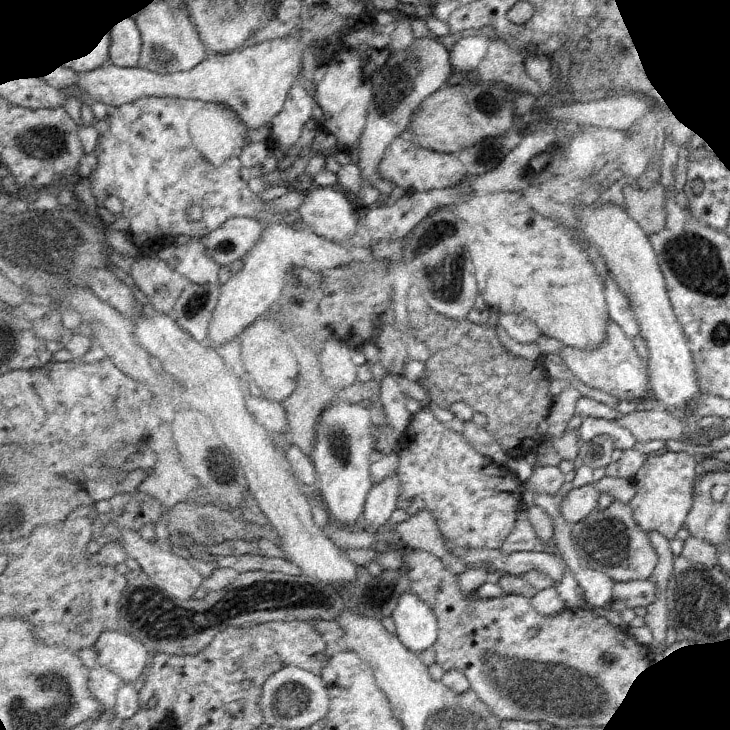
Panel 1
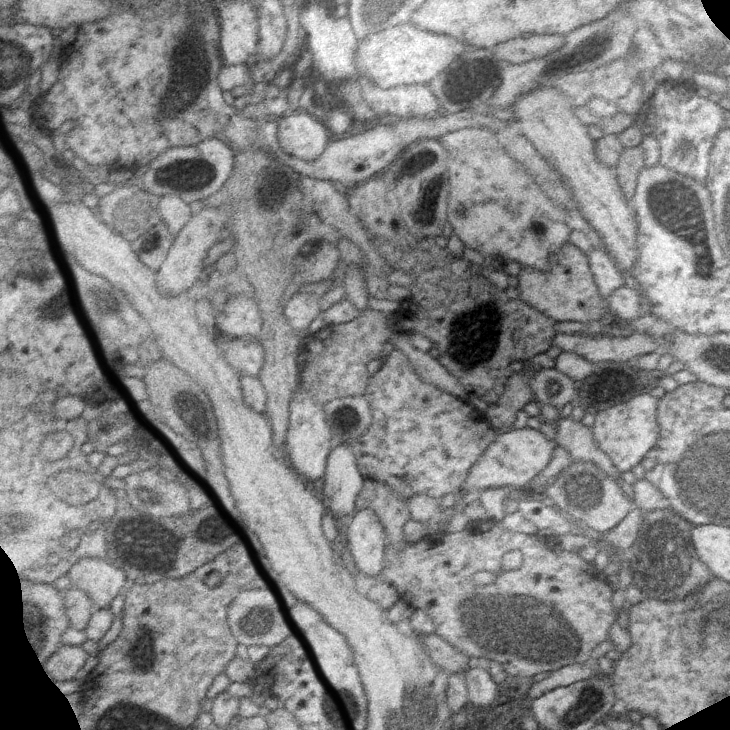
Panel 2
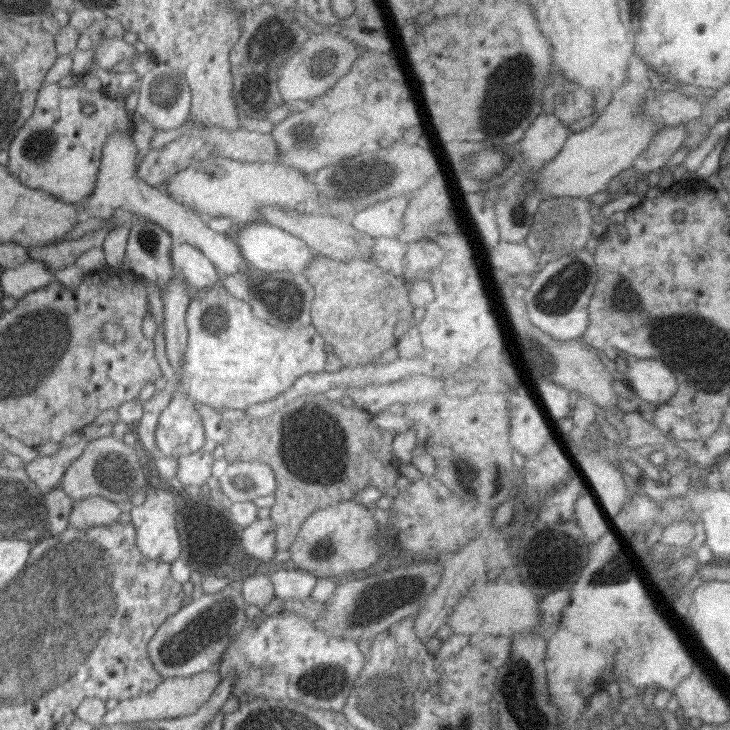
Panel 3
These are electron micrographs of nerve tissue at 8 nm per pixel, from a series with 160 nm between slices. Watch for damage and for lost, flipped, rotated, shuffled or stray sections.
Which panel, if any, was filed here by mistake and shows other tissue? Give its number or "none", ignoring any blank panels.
none

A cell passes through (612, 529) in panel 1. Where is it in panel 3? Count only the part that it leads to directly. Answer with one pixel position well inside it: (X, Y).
(108, 469)

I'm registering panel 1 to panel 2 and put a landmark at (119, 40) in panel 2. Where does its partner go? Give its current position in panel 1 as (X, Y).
(144, 118)

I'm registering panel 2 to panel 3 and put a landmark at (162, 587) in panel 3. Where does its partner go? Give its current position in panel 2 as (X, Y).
(671, 402)

